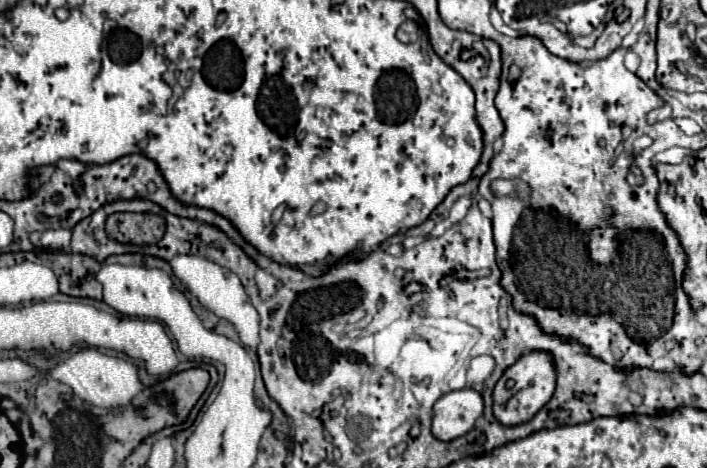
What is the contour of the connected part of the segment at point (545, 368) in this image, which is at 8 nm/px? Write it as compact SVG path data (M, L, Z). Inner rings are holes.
M530 351L524 353L514 365L510 365L500 381L494 387L494 415L502 425L518 425L530 421L554 395L556 389L556 367L554 359L546 355L546 351ZM514 379L514 387L506 387L506 381Z

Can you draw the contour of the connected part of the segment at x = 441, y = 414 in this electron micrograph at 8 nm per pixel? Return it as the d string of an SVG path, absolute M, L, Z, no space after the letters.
M470 387L442 395L434 405L432 433L440 441L452 441L466 435L482 415L482 395Z

